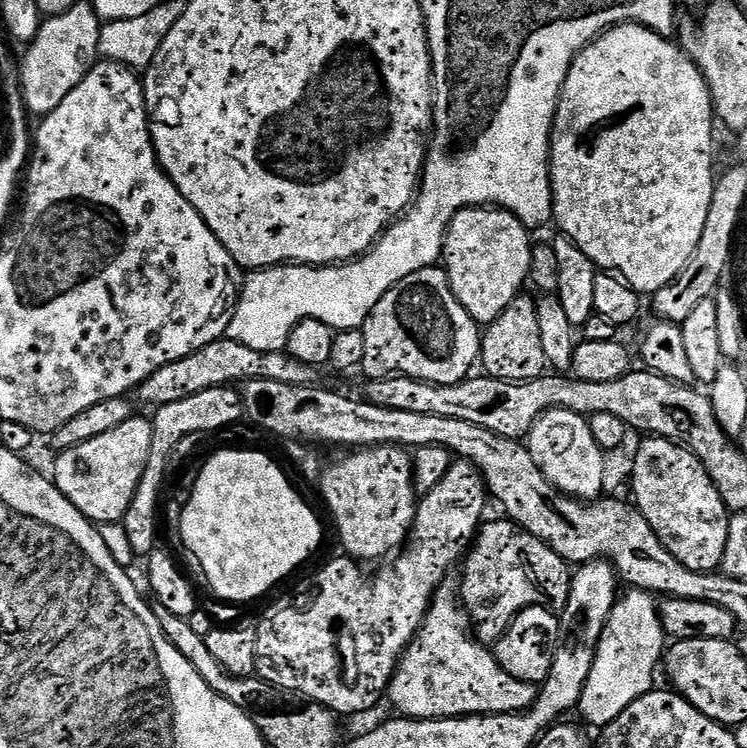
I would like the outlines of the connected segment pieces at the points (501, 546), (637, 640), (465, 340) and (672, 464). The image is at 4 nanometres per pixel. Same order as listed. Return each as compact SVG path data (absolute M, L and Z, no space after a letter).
M507 518L489 519L477 531L476 539L462 560L464 581L459 581L460 599L474 625L475 639L485 646L494 646L506 634L512 619L527 608L549 608L559 613L566 606L570 594L572 572L567 560L554 554L538 538L534 538L526 529L520 528Z
M639 590L625 593L612 607L606 630L602 630L598 654L594 658L594 670L590 670L590 678L586 678L578 705L578 712L584 715L585 722L593 724L596 730L603 730L610 722L614 722L614 718L618 718L618 714L622 714L622 710L626 710L626 706L630 706L630 702L653 691L656 668L658 672L658 665L666 651L657 597L651 592Z
M440 266L423 268L398 282L398 286L391 288L378 306L374 306L362 331L366 338L362 372L365 372L365 377L374 380L383 380L385 376L409 376L425 380L427 384L456 384L469 379L473 371L471 368L477 367L480 358L481 325L472 320L458 298L454 298L448 273Z
M644 438L636 457L632 460L632 492L636 495L635 507L650 522L654 534L686 566L695 572L714 572L723 565L726 554L726 542L728 541L728 522L730 513L728 507L722 502L710 474L702 466L702 462L689 448L682 444L676 444L672 440L659 438Z

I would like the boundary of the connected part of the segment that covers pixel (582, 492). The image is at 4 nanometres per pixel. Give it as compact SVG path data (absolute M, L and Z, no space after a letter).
M565 408L550 410L533 426L531 434L526 437L526 447L528 453L534 458L538 470L542 470L544 477L559 492L581 502L601 499L603 492L600 491L604 488L604 460L606 460L606 454L598 446L598 442L594 442L594 434L590 434L590 426L585 417Z

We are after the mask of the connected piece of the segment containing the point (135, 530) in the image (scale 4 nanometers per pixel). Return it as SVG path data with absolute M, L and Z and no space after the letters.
M235 387L202 390L202 394L194 394L190 398L182 398L179 402L170 402L170 406L155 409L152 421L152 441L150 454L146 458L146 470L142 470L142 478L130 506L126 510L122 525L135 555L147 557L153 548L157 547L156 540L156 507L160 504L160 491L164 488L164 475L168 472L168 459L173 459L178 442L193 434L201 434L207 428L228 428L239 420L245 419L244 403Z

